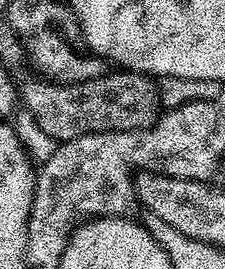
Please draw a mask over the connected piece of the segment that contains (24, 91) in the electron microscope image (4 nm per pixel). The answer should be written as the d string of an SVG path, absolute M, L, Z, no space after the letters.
M131 70L110 71L98 79L76 81L73 85L35 76L19 82L18 97L34 123L38 123L38 127L42 127L42 131L57 143L73 141L91 133L148 129L159 117L162 107L155 87L157 84L147 74Z

